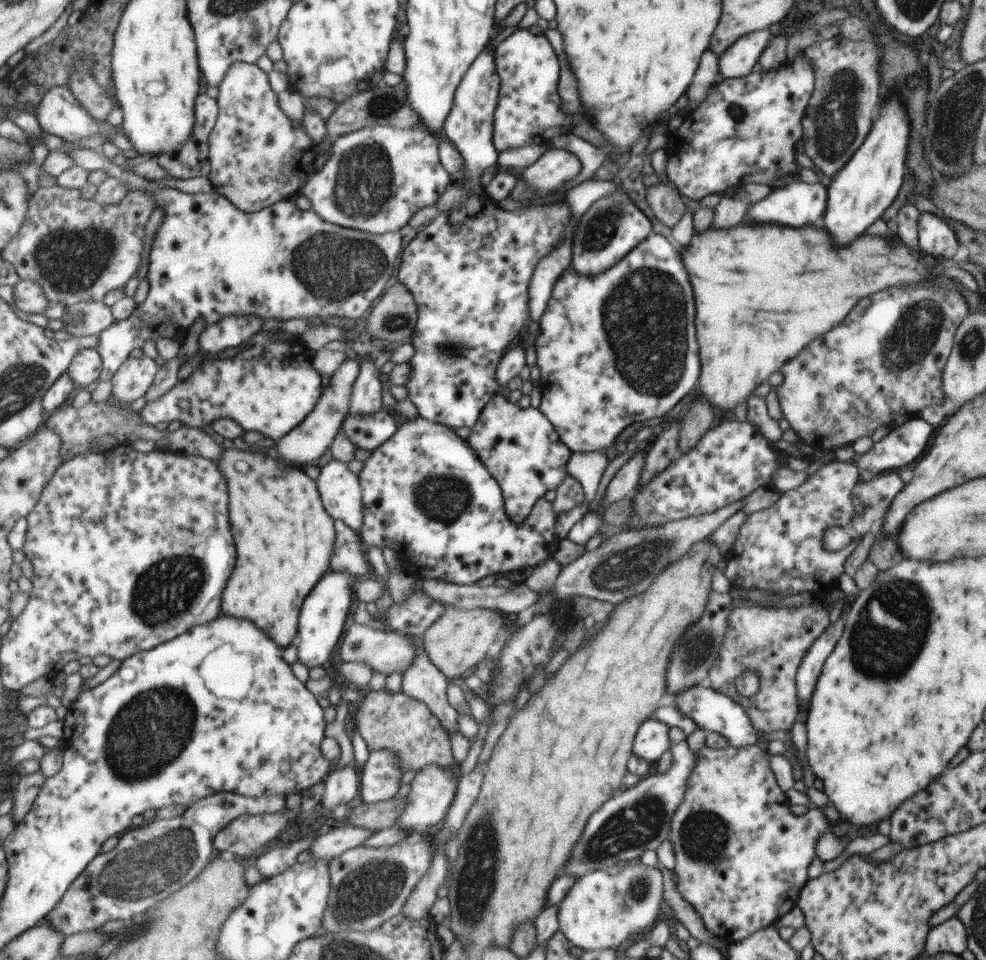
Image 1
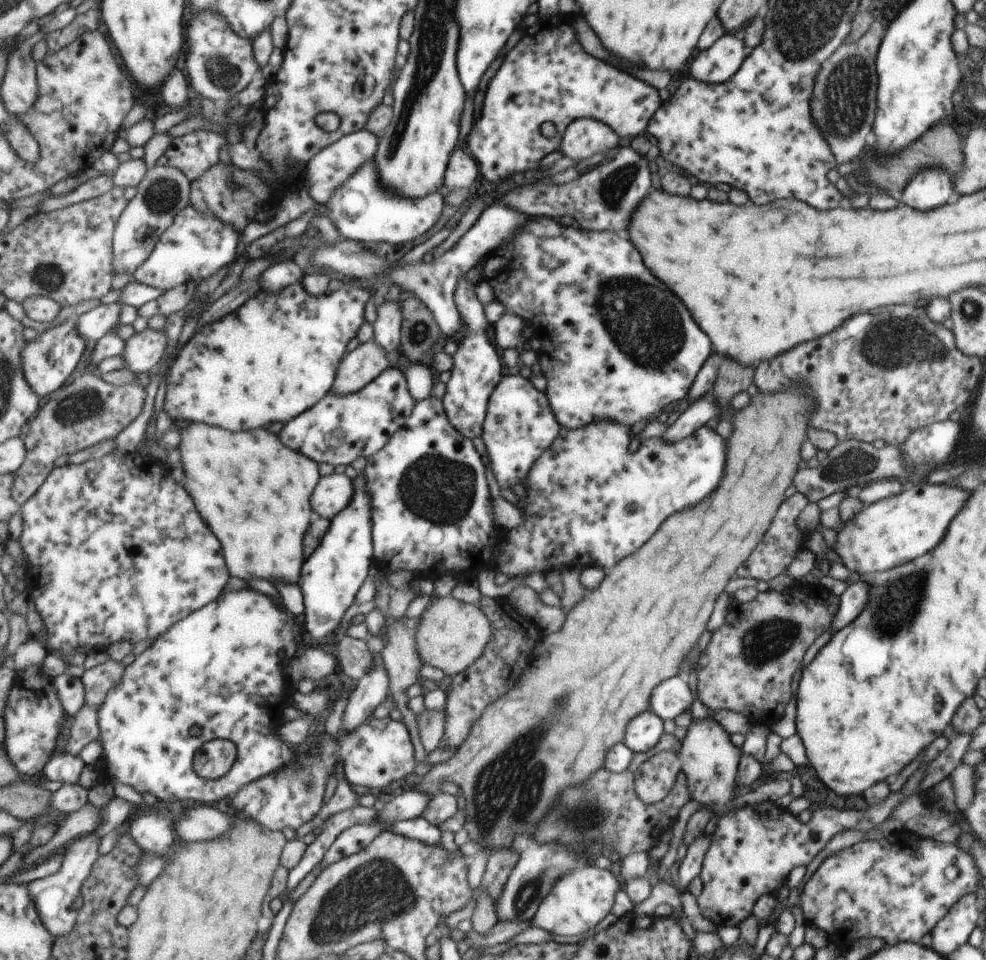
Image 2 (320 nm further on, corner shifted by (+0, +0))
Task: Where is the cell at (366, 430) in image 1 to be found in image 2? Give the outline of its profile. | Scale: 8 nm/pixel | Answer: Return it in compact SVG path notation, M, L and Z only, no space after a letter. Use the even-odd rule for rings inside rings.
M396 366L386 369L373 383L349 395L329 393L316 407L291 420L281 440L317 463L346 467L357 458L377 455L409 421L416 402L409 393L405 374Z

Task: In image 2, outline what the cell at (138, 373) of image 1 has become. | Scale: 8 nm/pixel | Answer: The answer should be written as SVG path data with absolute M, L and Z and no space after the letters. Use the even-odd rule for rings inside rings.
M145 328L143 331L137 332L126 342L123 352L127 370L133 374L149 372L151 368L155 368L163 361L167 344L169 344L169 338L167 338L165 330Z

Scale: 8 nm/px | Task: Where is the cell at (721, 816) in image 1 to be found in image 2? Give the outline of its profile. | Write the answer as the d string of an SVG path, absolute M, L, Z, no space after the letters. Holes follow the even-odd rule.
M711 714L703 720L691 720L686 729L683 740L680 740L679 752L662 751L640 765L635 777L635 792L644 804L658 802L671 790L679 772L683 772L689 800L695 800L699 808L705 806L711 814L719 816L701 862L698 876L703 888L696 898L699 914L715 928L737 926L737 922L741 922L751 910L755 896L759 898L761 894L777 892L793 866L809 867L809 860L838 832L869 830L881 824L903 798L920 794L921 778L929 764L915 770L901 790L889 792L889 796L879 804L867 802L861 810L815 810L809 821L801 824L795 822L793 816L781 814L777 810L779 806L767 800L757 804L737 803L739 790L733 788L737 788L737 762L740 762L741 752L729 742L727 732L711 718Z

